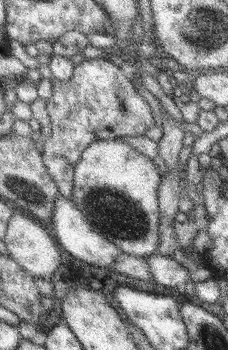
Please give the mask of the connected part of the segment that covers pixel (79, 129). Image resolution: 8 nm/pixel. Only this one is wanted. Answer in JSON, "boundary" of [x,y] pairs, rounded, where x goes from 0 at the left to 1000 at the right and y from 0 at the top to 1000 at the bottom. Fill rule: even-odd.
{"boundary":[[[469,169],[377,171],[338,189],[320,226],[232,226],[228,240],[237,266],[211,283],[228,377],[189,400],[193,454],[272,557],[320,569],[333,560],[333,474],[368,429],[430,400],[636,389],[680,360],[680,320],[553,194],[522,194]]]}

